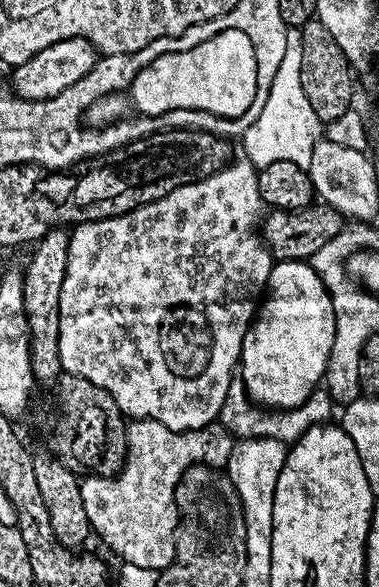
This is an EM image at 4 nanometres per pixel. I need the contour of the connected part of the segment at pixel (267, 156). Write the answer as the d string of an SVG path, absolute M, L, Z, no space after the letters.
M291 29L287 32L285 57L281 57L277 77L273 77L269 97L265 97L265 109L261 109L257 121L242 132L242 154L256 169L273 165L273 161L293 161L293 165L306 168L320 138L319 118L313 113L313 105L309 105L309 97L305 97L305 89L301 86L301 37L298 30Z

